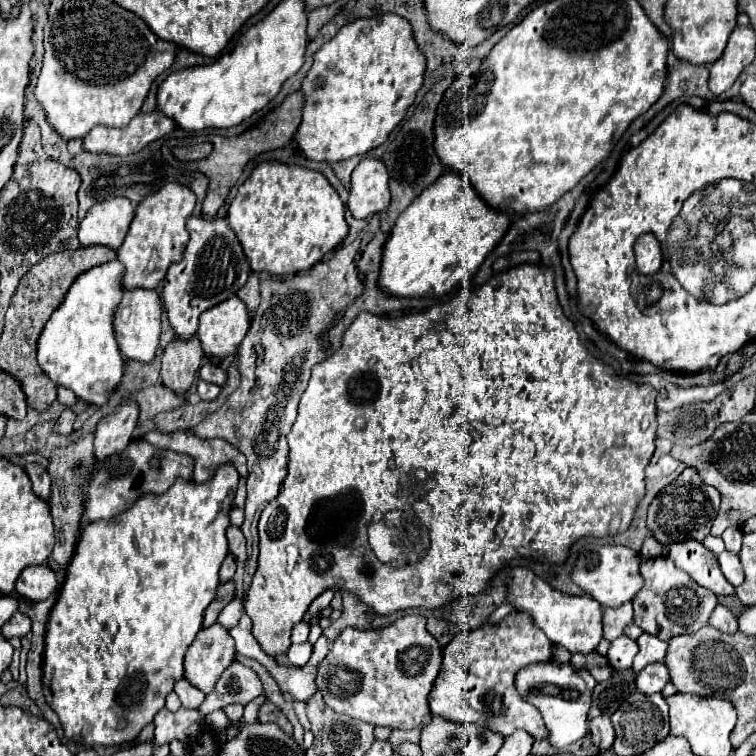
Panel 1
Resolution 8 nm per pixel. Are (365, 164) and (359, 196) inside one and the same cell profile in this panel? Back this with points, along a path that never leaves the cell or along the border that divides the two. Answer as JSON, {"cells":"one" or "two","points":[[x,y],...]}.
{"cells":"one","points":[[361,185]]}

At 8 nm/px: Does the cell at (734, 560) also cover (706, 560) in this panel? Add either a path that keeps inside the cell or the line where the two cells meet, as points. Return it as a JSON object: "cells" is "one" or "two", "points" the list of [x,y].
{"cells":"two","points":[[717,556],[723,576],[730,582],[730,585],[733,585],[735,588]]}

